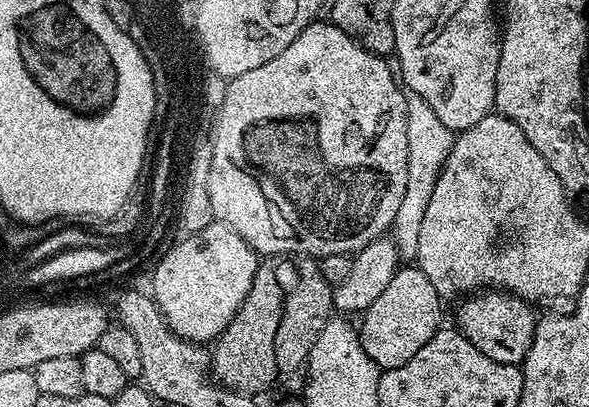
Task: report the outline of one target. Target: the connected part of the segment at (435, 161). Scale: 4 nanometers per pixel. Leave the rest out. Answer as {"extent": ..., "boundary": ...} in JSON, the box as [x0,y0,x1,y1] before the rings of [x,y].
{"extent":[391,94,455,261],"boundary":[[[410,94],[405,100],[405,124],[407,125],[407,145],[405,146],[405,192],[399,201],[399,213],[391,228],[391,238],[397,247],[398,256],[405,261],[417,258],[419,245],[419,225],[423,221],[423,212],[431,197],[431,189],[439,177],[442,167],[451,149],[455,133],[435,117],[435,109],[427,105],[418,95]]]}

